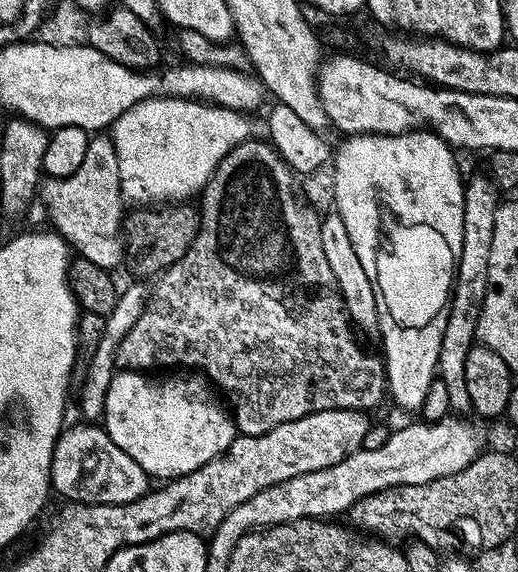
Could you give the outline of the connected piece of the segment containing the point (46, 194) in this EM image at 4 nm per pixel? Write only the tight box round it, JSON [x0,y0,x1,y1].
[40,133,126,272]

